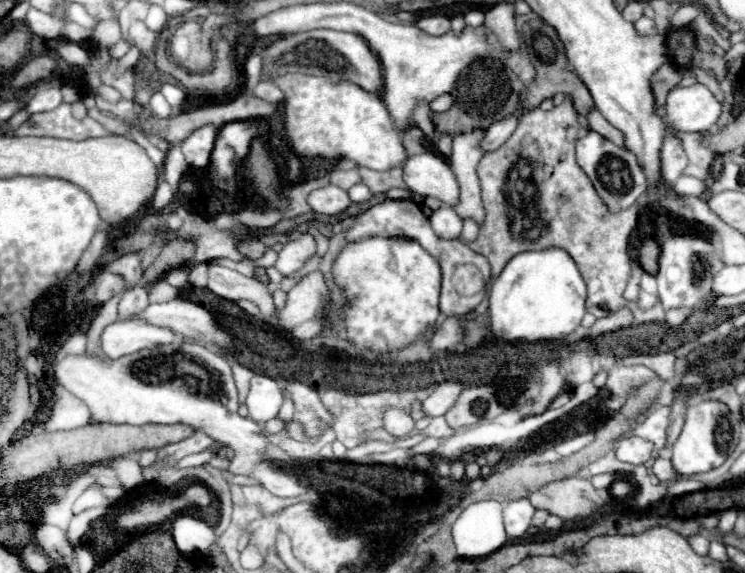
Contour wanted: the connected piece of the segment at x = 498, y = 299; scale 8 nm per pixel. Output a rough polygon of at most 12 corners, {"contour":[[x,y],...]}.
{"contour":[[555,247],[491,285],[491,331],[557,341],[581,325],[585,281]]}

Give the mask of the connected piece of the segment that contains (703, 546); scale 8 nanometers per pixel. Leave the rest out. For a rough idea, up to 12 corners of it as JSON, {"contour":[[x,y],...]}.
{"contour":[[691,535],[687,541],[699,555],[709,553],[709,537]]}

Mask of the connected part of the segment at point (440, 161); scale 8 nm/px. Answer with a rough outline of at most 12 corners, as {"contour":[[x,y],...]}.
{"contour":[[431,151],[411,155],[403,179],[411,193],[459,203],[459,183]]}

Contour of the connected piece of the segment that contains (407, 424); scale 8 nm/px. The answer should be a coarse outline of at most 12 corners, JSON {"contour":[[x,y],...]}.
{"contour":[[389,407],[383,425],[393,435],[405,437],[415,421],[405,409]]}

